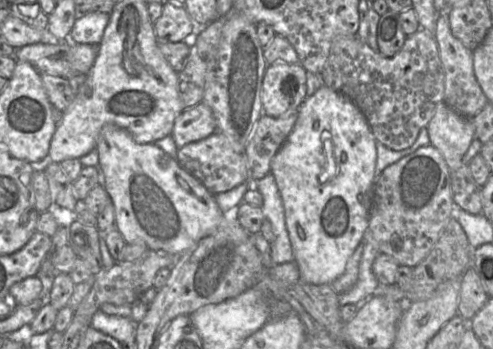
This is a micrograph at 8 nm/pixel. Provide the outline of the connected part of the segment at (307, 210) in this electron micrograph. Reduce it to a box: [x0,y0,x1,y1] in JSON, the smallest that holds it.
[270,85,376,285]

